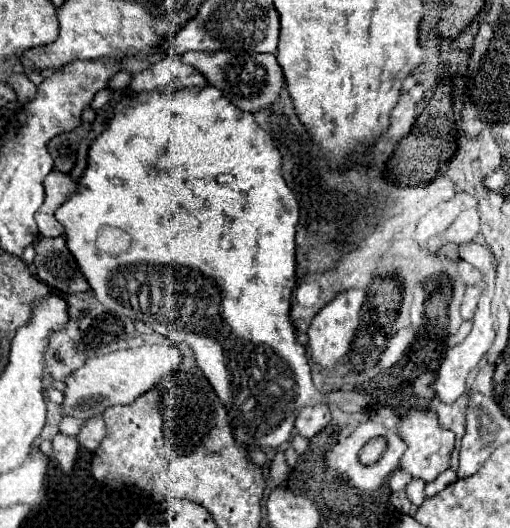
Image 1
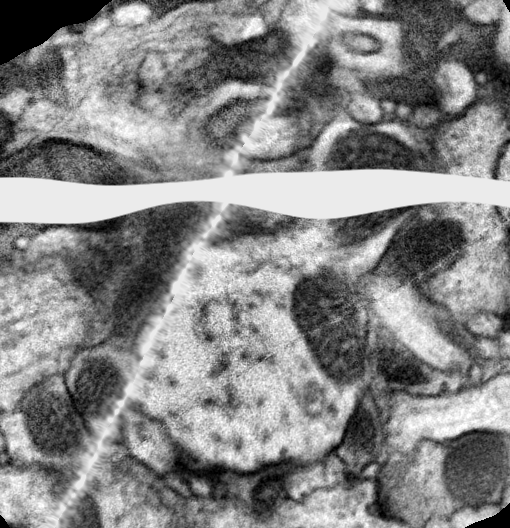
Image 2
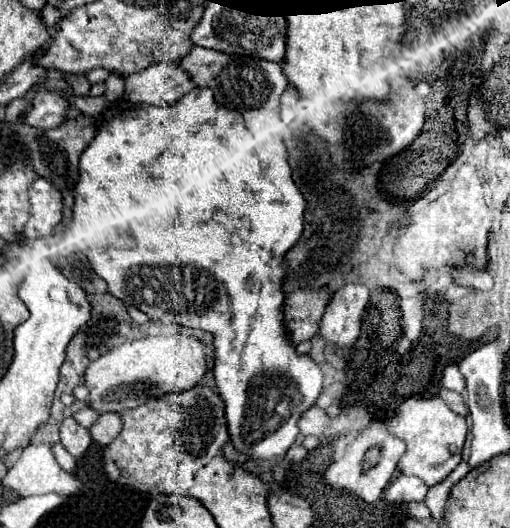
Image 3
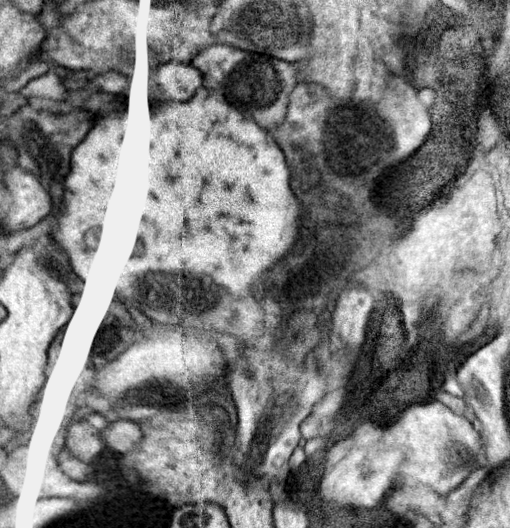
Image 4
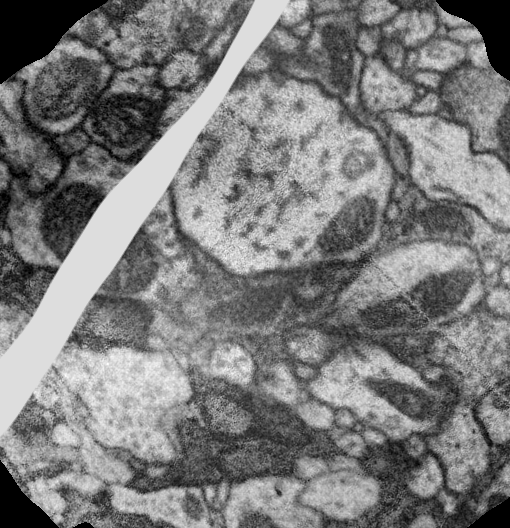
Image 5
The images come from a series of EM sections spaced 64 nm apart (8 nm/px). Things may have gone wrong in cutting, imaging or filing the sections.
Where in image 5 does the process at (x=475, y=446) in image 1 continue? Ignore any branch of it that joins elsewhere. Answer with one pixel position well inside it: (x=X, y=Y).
(x=183, y=508)

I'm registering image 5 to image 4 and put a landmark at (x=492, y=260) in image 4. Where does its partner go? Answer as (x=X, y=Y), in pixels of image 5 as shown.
(x=103, y=429)

